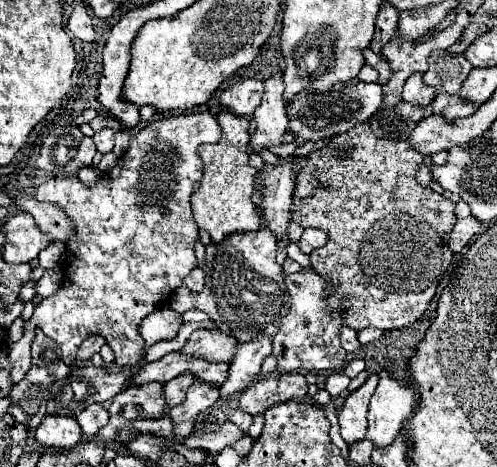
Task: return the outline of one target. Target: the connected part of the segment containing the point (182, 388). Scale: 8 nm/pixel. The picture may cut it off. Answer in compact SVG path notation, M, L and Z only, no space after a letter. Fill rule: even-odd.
M185 373L185 375L179 375L177 379L173 379L173 381L165 383L163 387L165 387L165 397L167 397L169 407L179 405L179 403L185 399L187 389L189 389L193 383L197 383L197 381L199 381L199 377L197 377L197 375Z

